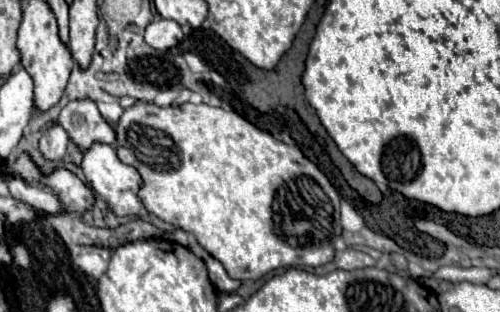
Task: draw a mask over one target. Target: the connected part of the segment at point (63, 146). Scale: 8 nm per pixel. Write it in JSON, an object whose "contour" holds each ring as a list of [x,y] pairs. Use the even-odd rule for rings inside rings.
{"contour":[[[51,126],[45,130],[45,134],[41,136],[41,142],[39,142],[39,150],[43,152],[43,156],[51,162],[57,162],[65,156],[67,152],[67,144],[69,144],[69,138],[65,134],[65,130],[61,126]]]}

